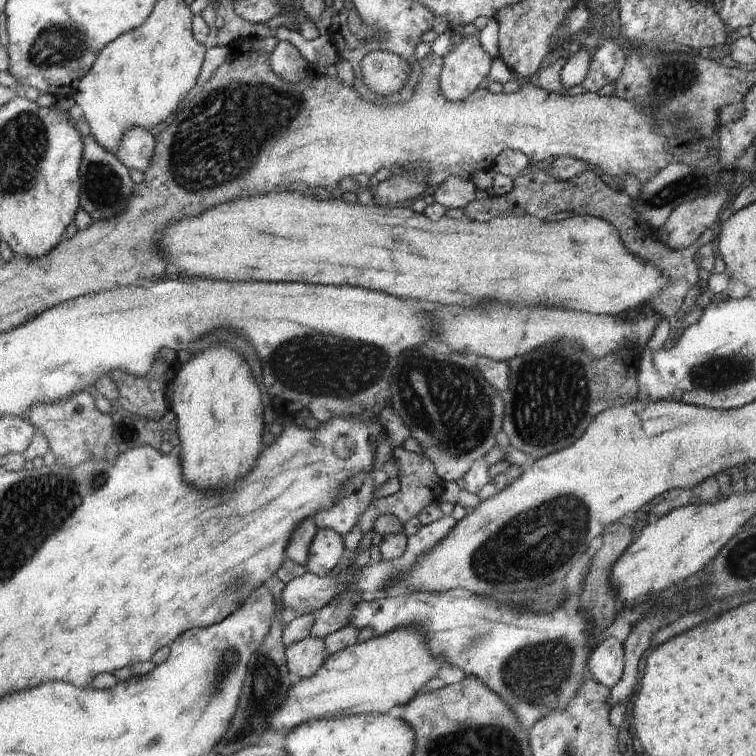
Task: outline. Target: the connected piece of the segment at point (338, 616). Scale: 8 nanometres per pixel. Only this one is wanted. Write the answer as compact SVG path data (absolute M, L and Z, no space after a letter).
M338 590L334 598L326 606L315 610L316 620L312 626L309 636L314 638L326 638L334 632L350 624L350 614L358 602L368 601L365 593L360 594L360 590Z

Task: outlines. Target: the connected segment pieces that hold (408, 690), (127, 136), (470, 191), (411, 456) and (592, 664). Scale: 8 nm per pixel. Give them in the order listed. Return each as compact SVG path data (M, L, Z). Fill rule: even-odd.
M414 626L396 628L386 634L374 635L367 641L329 654L316 674L312 674L310 678L299 679L292 684L282 706L274 714L270 714L272 718L268 720L268 724L270 724L270 728L274 728L286 736L288 730L292 730L298 724L304 724L306 720L312 722L312 720L332 718L332 716L336 718L336 716L387 713L394 706L407 705L412 698L416 698L416 694L420 693L422 687L432 678L436 678L440 668L445 665L446 662L442 660L442 656L440 658L432 656L432 650L428 650L420 628L414 628Z
M136 126L124 132L124 138L120 140L115 155L126 168L146 172L154 156L155 144L155 137L150 131Z
M457 176L446 178L442 184L433 187L428 198L446 209L464 208L476 201L477 187L472 181Z
M398 446L393 449L392 456L396 460L396 466L400 467L400 473L395 478L398 479L398 482L401 482L401 488L393 495L374 499L370 502L366 512L363 516L360 516L358 524L346 536L343 536L346 553L358 548L360 540L362 540L365 533L374 529L374 520L382 516L382 514L394 514L404 525L411 518L418 516L426 506L438 500L439 497L445 498L449 493L450 487L436 474L434 465L425 454L413 453L405 450L402 446Z
M608 636L589 654L587 669L596 682L611 689L620 682L624 661L623 644Z

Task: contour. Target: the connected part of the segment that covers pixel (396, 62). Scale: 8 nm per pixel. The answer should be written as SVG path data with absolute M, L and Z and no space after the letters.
M386 51L371 52L360 64L364 84L380 96L396 94L408 84L412 68L404 58Z

